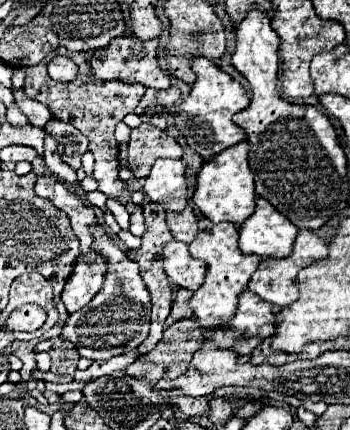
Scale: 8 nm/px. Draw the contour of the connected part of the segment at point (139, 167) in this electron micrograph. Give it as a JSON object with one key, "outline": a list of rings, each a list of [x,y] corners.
{"outline":[[[141,123],[139,127],[131,129],[129,167],[135,177],[147,177],[153,161],[159,157],[181,159],[183,147],[171,135],[167,135],[167,131],[157,129],[151,123]]]}

